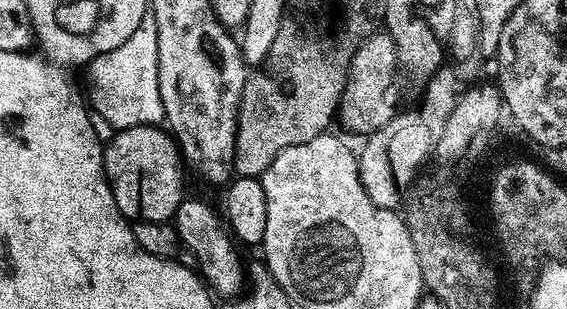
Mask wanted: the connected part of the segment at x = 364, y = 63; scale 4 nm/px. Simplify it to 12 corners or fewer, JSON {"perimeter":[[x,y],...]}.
{"perimeter":[[386,32],[355,47],[337,117],[367,136],[397,113]]}

